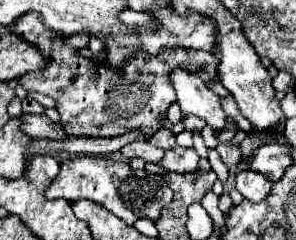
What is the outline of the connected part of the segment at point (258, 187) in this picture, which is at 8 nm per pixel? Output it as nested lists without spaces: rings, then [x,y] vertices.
[[[239,171],[237,173],[237,191],[249,201],[263,201],[271,191],[271,181],[261,177],[261,173]]]

